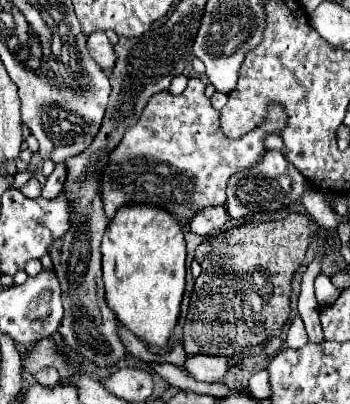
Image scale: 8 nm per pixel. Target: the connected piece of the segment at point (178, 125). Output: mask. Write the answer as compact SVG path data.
M190 78L188 88L180 96L172 96L168 90L154 94L140 120L126 130L122 142L110 154L100 186L106 216L112 218L128 202L146 202L160 208L166 202L166 210L186 224L200 208L226 202L228 178L256 164L266 152L264 136L270 132L280 134L284 124L286 114L280 106L272 106L268 120L260 128L238 140L228 140L220 130L220 112L204 96L200 78Z

